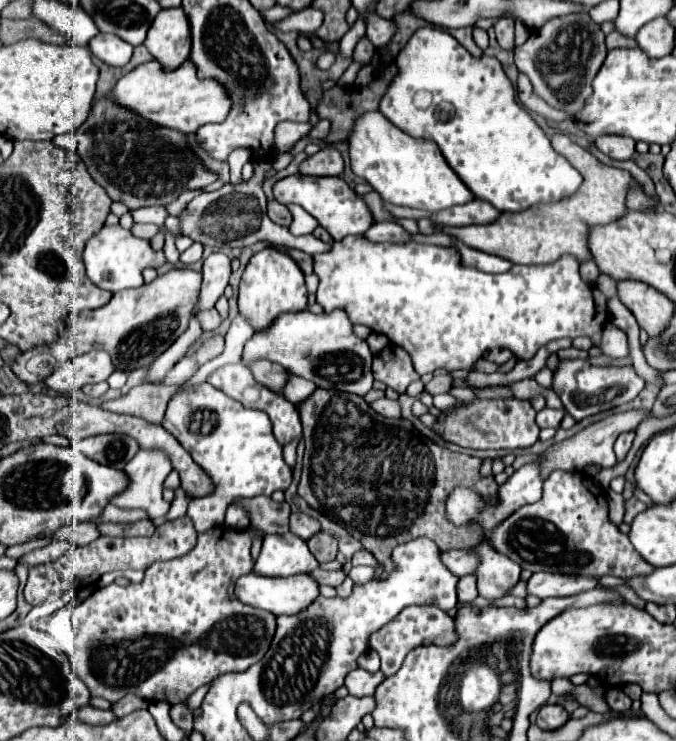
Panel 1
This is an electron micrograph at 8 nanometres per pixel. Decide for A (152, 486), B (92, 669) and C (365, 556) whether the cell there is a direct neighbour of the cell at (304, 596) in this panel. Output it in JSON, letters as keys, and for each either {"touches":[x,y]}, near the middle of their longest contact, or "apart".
{"A":"apart","B":{"touches":[249,604]},"C":"apart"}

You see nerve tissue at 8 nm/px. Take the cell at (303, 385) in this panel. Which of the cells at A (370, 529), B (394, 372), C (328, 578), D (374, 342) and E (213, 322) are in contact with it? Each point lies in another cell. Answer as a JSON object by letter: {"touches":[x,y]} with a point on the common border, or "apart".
{"A":{"touches":[306,398]},"B":"apart","C":"apart","D":"apart","E":"apart"}

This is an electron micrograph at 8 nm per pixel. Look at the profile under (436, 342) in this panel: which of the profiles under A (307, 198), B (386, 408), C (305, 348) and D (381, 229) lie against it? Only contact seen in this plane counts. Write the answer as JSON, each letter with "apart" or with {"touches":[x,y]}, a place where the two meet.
{"A":{"touches":[352,234]},"B":"apart","C":{"touches":[343,310]},"D":{"touches":[385,242]}}

